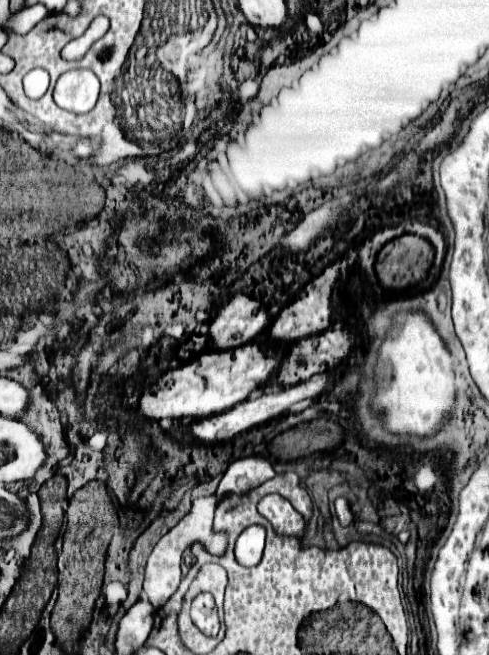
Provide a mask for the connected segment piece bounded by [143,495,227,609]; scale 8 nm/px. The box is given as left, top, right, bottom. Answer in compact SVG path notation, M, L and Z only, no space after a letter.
M207 495L207 497L197 497L191 505L191 511L170 531L159 539L159 543L153 547L147 567L145 567L145 583L143 591L147 599L153 603L155 609L163 607L165 601L177 591L181 583L181 563L183 552L192 546L196 541L200 542L205 549L213 554L222 556L227 546L227 535L224 532L216 533L213 530L213 520L215 515L215 505L217 505L217 495Z

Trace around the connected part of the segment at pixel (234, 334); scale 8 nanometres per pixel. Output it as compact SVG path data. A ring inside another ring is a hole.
M237 293L221 305L219 313L211 321L211 349L235 349L257 339L269 329L271 321L273 317L261 301Z

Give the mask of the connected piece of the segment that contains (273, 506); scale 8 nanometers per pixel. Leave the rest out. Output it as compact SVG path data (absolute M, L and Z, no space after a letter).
M267 495L263 501L259 501L259 513L267 517L279 535L303 535L305 531L303 517L281 495Z

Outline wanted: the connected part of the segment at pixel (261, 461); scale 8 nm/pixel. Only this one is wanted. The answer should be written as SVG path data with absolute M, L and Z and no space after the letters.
M251 455L251 457L243 457L237 459L229 465L229 469L225 471L217 495L227 495L227 493L239 493L243 495L243 491L257 487L259 483L265 483L267 479L273 479L275 471L269 463L267 457L261 455Z

